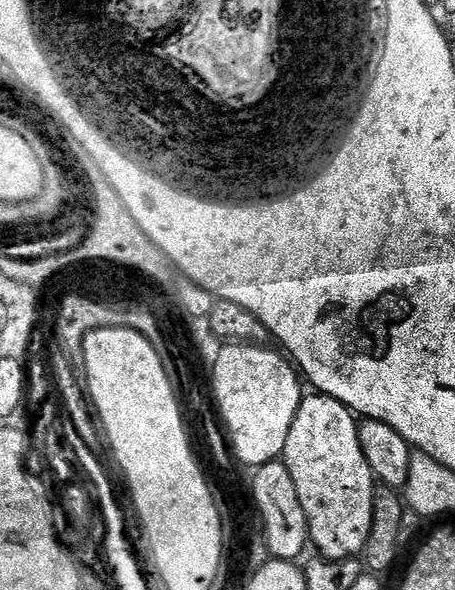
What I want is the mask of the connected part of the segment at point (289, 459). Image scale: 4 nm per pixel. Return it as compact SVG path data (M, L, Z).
M323 395L305 396L300 403L290 435L286 435L286 447L282 454L284 466L294 479L294 488L298 490L298 503L306 511L308 539L321 558L326 561L351 561L363 554L370 539L372 526L372 499L374 496L374 478L366 455L362 455L360 425L351 409L346 408L338 399Z

